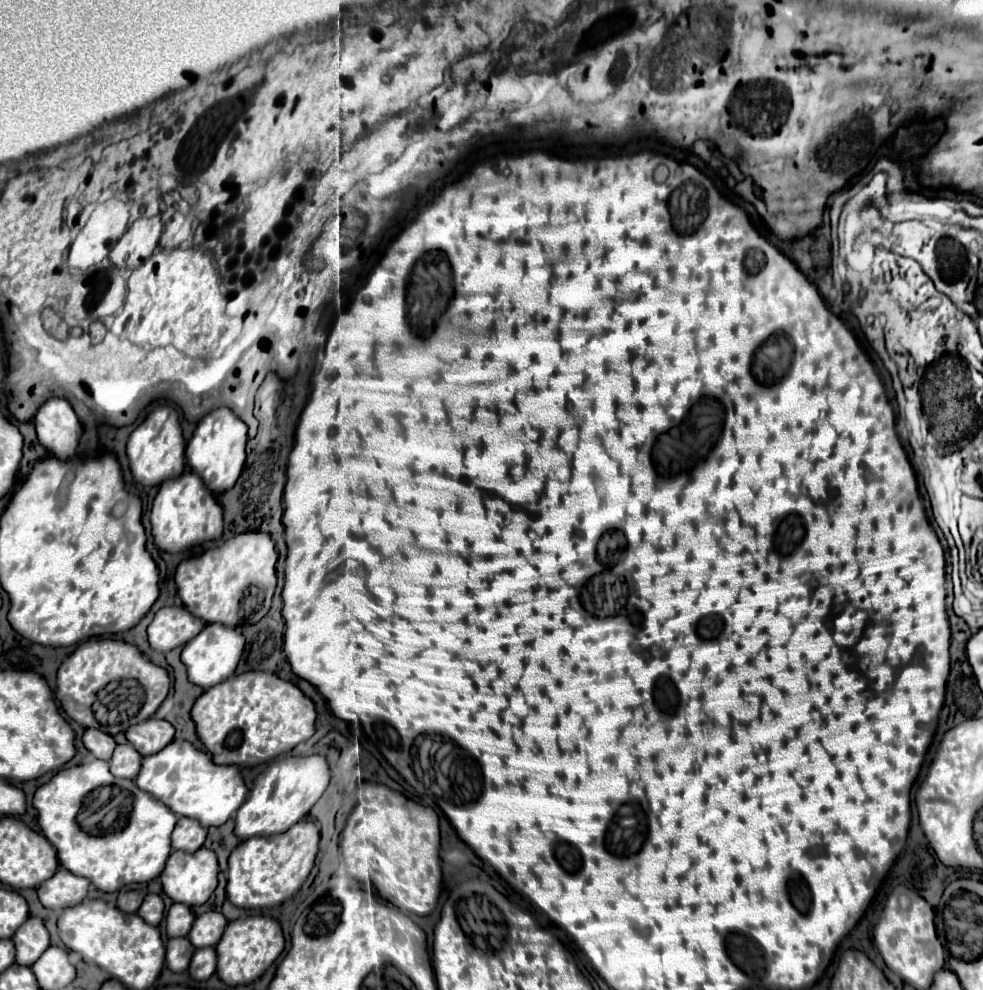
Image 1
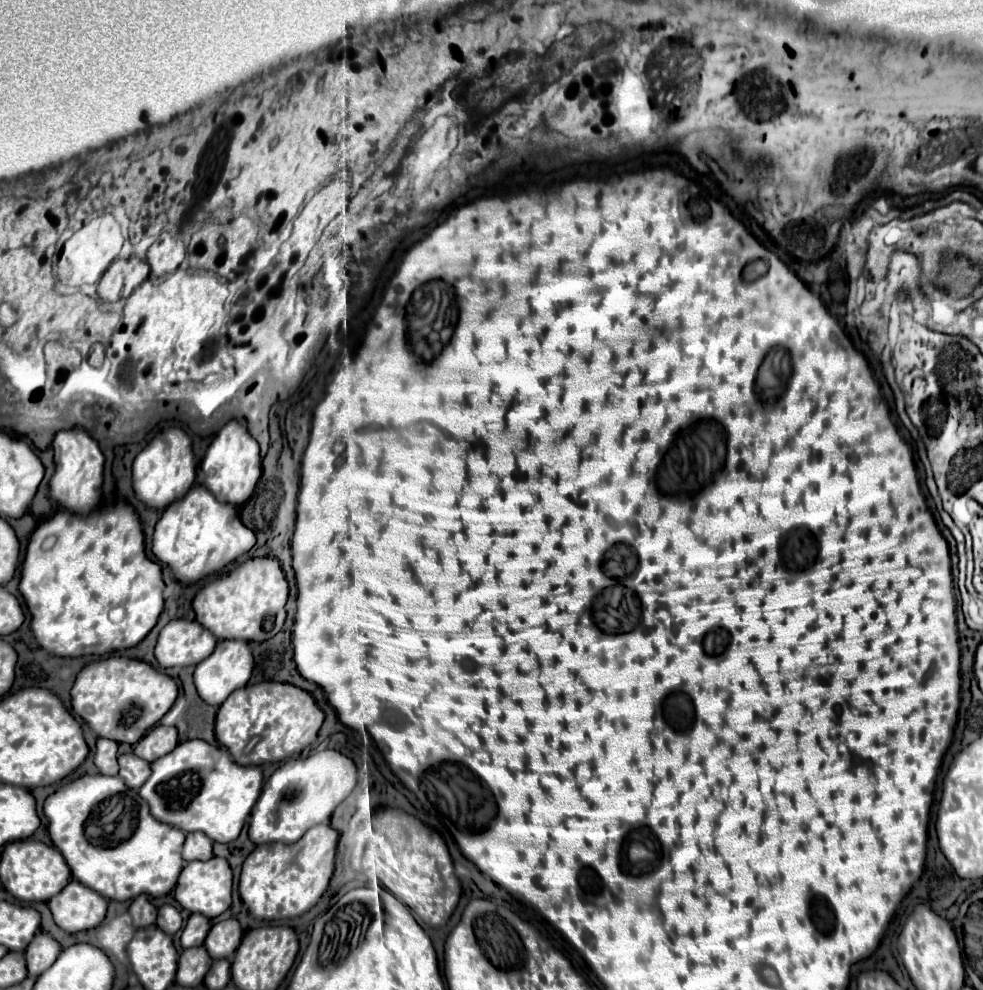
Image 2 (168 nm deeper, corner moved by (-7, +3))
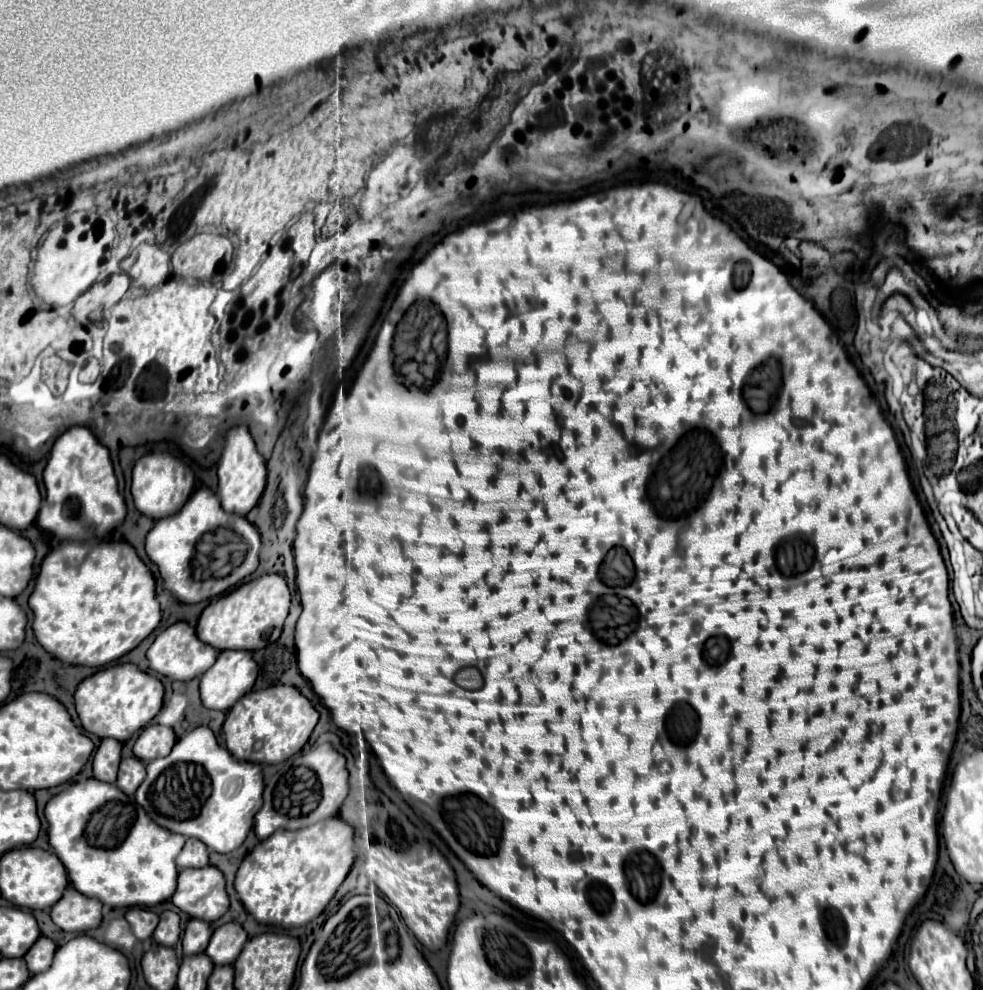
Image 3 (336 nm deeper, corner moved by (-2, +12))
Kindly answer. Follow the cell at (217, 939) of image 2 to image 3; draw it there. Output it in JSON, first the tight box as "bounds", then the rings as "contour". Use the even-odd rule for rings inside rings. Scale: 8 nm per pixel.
{"bounds":[207,923,249,965],"contour":[[[239,923],[221,925],[209,941],[207,955],[215,965],[233,965],[247,939],[249,937]]]}

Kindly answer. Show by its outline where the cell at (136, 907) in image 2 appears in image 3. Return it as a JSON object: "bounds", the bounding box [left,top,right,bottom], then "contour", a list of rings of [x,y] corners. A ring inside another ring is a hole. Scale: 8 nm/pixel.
{"bounds":[125,907,159,941],"contour":[[[131,907],[127,909],[127,915],[125,915],[127,923],[131,925],[133,929],[133,935],[139,939],[139,941],[145,941],[145,939],[151,939],[157,923],[159,923],[159,915],[155,915],[153,911],[149,909],[143,909],[143,907]]]}

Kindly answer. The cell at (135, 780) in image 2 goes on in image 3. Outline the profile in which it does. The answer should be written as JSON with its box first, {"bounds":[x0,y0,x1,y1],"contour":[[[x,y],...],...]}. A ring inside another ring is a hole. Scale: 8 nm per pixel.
{"bounds":[117,757,145,795],"contour":[[[131,757],[131,759],[123,759],[121,767],[119,767],[119,779],[117,779],[117,787],[127,793],[133,795],[137,791],[137,787],[143,783],[145,779],[145,763]]]}

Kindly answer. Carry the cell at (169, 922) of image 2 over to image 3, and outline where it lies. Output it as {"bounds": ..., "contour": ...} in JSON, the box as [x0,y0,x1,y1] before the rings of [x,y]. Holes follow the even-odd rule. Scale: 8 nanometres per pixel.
{"bounds":[153,911,181,947],"contour":[[[165,911],[161,915],[159,927],[155,929],[153,941],[161,947],[175,947],[175,943],[179,941],[181,935],[181,927],[179,927],[179,915],[173,911]]]}

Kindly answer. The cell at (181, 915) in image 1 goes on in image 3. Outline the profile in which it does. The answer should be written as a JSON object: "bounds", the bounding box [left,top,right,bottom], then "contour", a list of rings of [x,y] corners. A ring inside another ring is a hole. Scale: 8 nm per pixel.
{"bounds":[183,919,213,955],"contour":[[[191,919],[185,927],[185,933],[183,933],[183,953],[185,955],[197,955],[197,953],[205,953],[207,949],[207,943],[213,935],[213,929],[209,923],[205,921],[199,921],[199,919]]]}

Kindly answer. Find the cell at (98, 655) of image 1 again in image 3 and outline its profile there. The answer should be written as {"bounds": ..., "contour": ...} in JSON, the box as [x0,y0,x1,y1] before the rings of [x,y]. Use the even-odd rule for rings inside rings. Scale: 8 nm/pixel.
{"bounds":[75,665,163,743],"contour":[[[113,665],[87,677],[75,693],[75,709],[81,727],[101,739],[111,737],[121,743],[131,739],[143,727],[147,727],[159,713],[163,703],[163,685],[149,673],[139,671],[135,665]]]}

